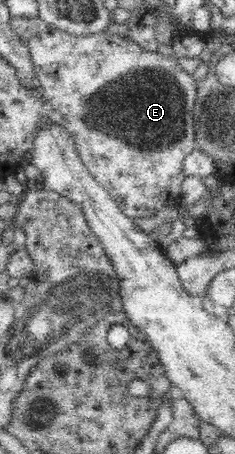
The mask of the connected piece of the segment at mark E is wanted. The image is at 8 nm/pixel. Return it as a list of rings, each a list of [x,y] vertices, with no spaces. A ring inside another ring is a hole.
[[[48,25],[45,31],[28,40],[30,57],[34,61],[36,77],[40,83],[41,93],[44,103],[50,104],[50,109],[54,109],[64,115],[59,124],[74,138],[77,150],[84,166],[89,174],[108,191],[108,194],[116,201],[120,210],[131,219],[152,218],[156,216],[164,206],[172,206],[180,202],[181,189],[184,180],[184,160],[191,154],[197,146],[196,132],[194,129],[194,108],[197,94],[197,81],[194,76],[186,73],[178,64],[178,56],[163,55],[158,51],[144,50],[136,41],[125,36],[100,32],[90,35],[75,35],[60,30],[54,25]]]

